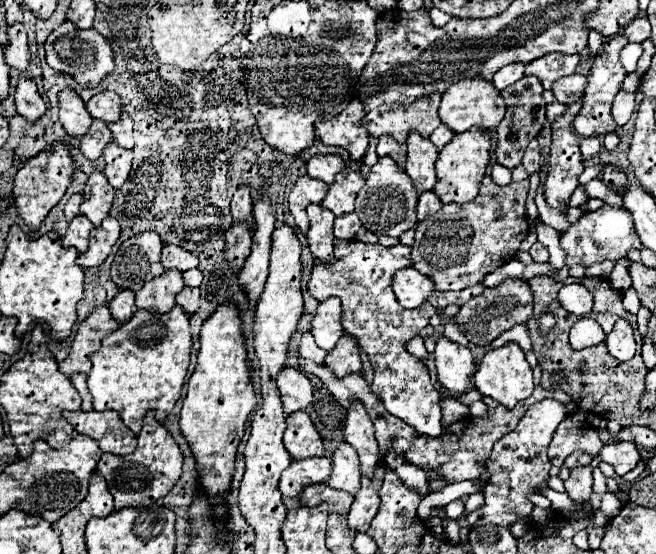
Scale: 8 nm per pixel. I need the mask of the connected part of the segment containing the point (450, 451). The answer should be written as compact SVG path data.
M536 386L534 392L522 400L520 404L516 404L516 408L504 408L504 406L496 406L496 408L490 408L490 416L488 418L466 418L458 424L452 424L450 428L446 428L444 436L440 440L432 440L428 436L420 436L416 438L416 444L406 452L406 460L410 464L416 464L418 468L422 470L436 470L438 474L442 474L448 482L460 482L460 480L476 480L480 478L480 472L482 472L482 464L484 460L490 456L492 452L492 446L494 442L498 442L502 436L506 436L508 432L512 432L518 424L518 420L526 414L526 410L540 402L540 400L546 400L546 398L554 398L562 404L568 404L572 401L572 398L562 392L562 390L544 390L542 386Z

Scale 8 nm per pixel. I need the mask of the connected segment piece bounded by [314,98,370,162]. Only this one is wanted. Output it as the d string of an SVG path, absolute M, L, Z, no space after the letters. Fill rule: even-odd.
M352 100L340 114L336 114L332 120L326 122L316 122L316 134L326 146L340 146L348 150L350 160L360 162L364 158L364 152L368 148L370 136L362 128L362 116L364 108L360 100Z

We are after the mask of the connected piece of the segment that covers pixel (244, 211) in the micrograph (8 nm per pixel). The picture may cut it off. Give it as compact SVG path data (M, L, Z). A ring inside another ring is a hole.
M242 184L236 194L232 196L232 202L230 202L230 210L232 210L232 216L234 216L234 222L238 220L252 220L252 188L250 184Z

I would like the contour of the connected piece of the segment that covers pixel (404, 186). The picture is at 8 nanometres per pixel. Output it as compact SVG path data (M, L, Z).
M390 156L378 158L378 162L370 168L370 174L366 176L366 184L358 192L356 198L356 214L364 228L374 232L376 236L400 236L402 232L416 226L416 202L418 192L412 186L410 176L392 162Z

